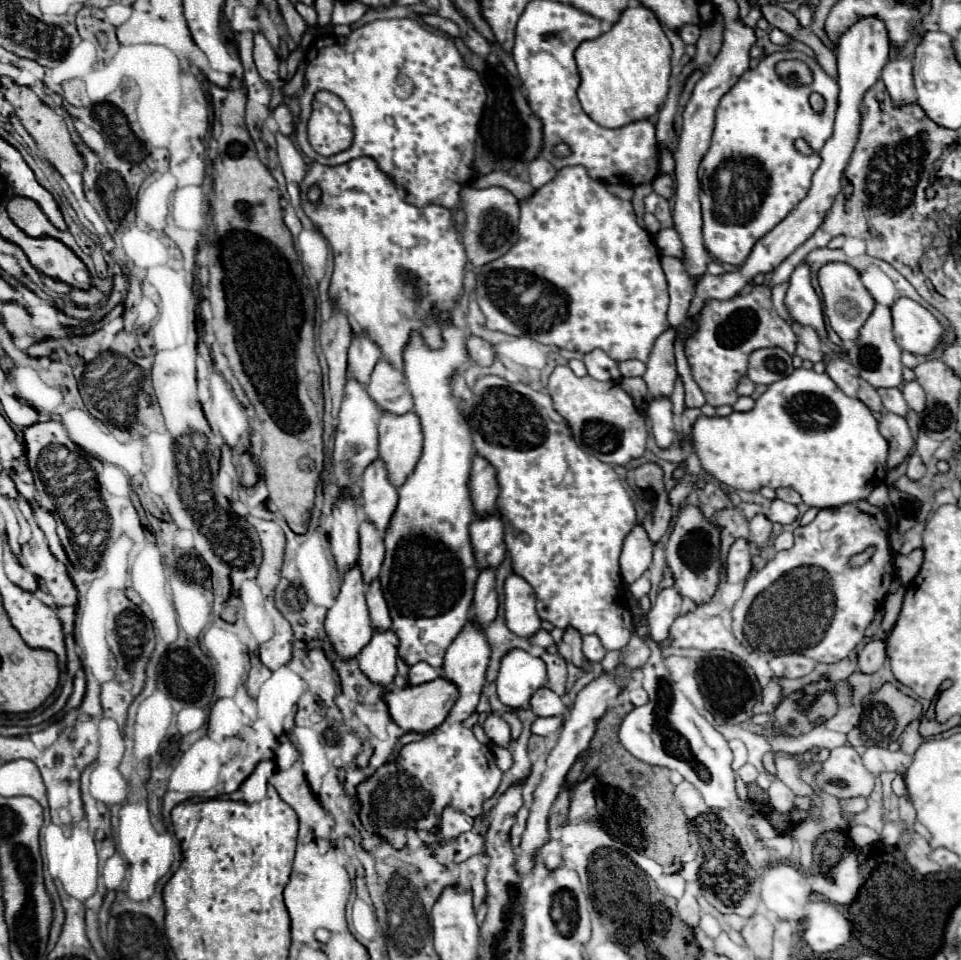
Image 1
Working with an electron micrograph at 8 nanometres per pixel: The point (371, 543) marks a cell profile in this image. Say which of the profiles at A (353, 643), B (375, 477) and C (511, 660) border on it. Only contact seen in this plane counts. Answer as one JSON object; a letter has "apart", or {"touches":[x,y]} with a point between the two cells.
{"A":{"touches":[361,572]},"B":{"touches":[375,525]},"C":"apart"}

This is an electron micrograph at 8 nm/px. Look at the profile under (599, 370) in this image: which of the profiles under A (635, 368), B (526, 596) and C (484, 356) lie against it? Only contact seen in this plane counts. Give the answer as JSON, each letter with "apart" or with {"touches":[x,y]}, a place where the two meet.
{"A":{"touches":[619,370]},"B":"apart","C":"apart"}

